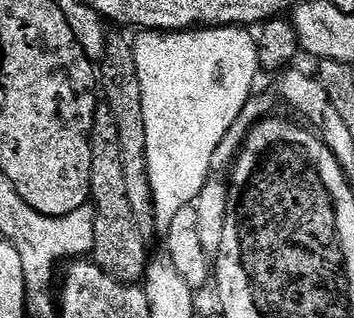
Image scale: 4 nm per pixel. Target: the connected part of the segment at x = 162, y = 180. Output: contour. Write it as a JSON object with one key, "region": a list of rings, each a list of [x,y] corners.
{"region":[[[221,25],[218,27],[196,27],[182,31],[143,31],[139,38],[133,41],[135,50],[135,79],[141,87],[141,111],[145,123],[145,147],[147,148],[147,170],[149,171],[149,183],[151,184],[151,200],[155,203],[156,222],[165,223],[167,217],[174,217],[181,207],[194,203],[198,199],[199,192],[205,188],[212,176],[210,159],[213,158],[218,144],[221,143],[226,133],[233,127],[234,120],[240,115],[246,101],[250,99],[256,88],[255,76],[261,73],[259,60],[257,59],[257,47],[255,38],[246,28],[234,25]]]}

